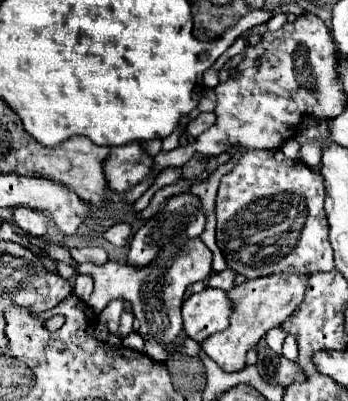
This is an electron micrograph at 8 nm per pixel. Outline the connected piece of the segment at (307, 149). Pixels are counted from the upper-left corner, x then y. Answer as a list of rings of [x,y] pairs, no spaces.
[[[303,144],[301,150],[299,150],[299,154],[301,154],[299,160],[301,160],[305,166],[317,168],[319,158],[321,158],[321,146],[319,146],[319,144]]]

